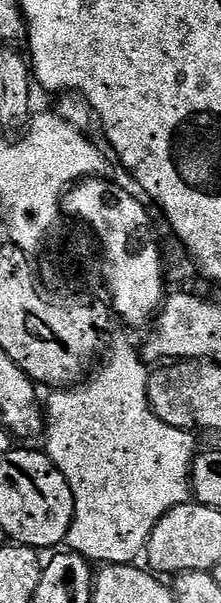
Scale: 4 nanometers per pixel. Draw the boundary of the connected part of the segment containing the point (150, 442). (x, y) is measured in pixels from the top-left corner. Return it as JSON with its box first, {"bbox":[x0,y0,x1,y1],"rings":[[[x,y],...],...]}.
{"bbox":[44,348,195,565],"rings":[[[114,348],[98,376],[65,390],[54,390],[44,400],[44,451],[64,474],[74,499],[74,517],[64,544],[71,552],[99,565],[134,564],[145,553],[152,530],[168,510],[191,503],[190,467],[194,465],[195,433],[160,422],[148,402],[151,369],[139,349]]]}

